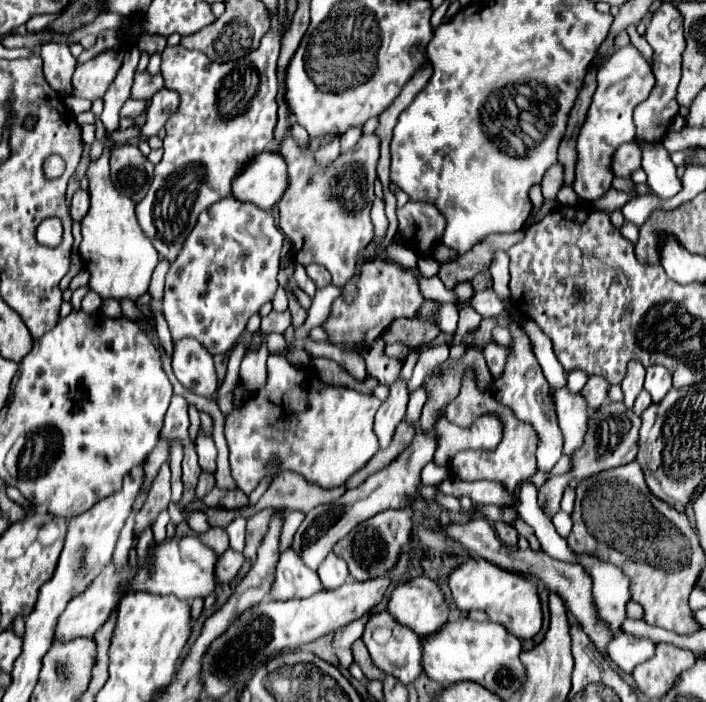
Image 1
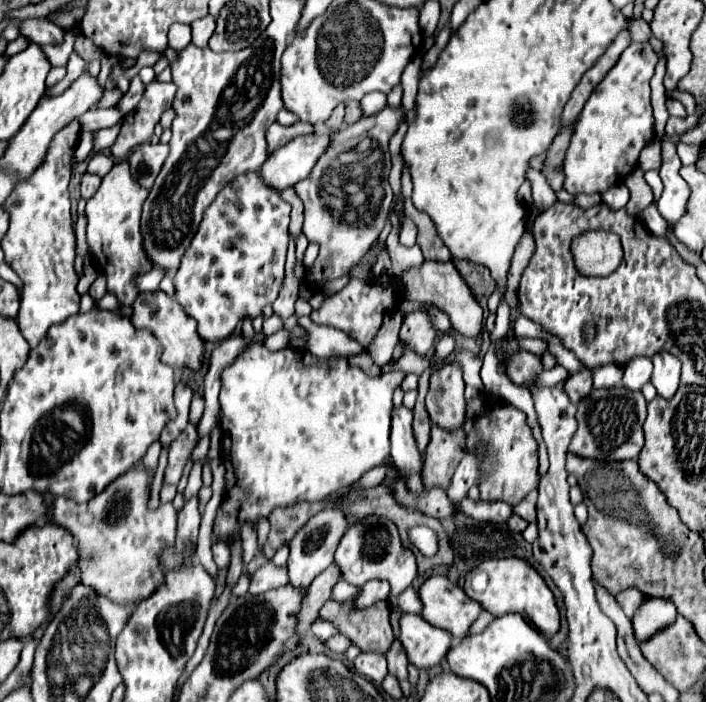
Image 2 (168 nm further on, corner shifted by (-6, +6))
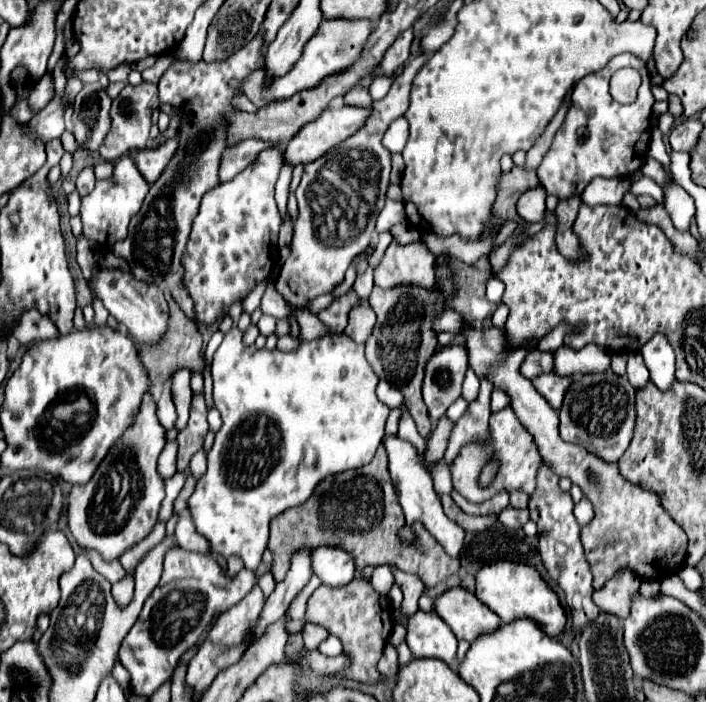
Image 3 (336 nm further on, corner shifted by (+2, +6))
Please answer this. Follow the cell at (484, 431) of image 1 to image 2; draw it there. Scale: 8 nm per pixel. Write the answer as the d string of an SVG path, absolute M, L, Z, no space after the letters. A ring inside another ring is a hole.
M447 365L431 377L427 411L433 423L445 431L455 431L463 423L463 377L461 369Z

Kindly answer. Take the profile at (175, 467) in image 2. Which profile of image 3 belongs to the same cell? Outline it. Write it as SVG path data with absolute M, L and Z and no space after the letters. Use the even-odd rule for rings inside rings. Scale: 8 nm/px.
M203 393L193 395L193 403L191 403L191 417L187 427L179 433L177 441L179 441L179 455L177 455L177 469L183 471L189 467L191 457L203 447L205 435L209 431L209 423L207 423L207 403Z

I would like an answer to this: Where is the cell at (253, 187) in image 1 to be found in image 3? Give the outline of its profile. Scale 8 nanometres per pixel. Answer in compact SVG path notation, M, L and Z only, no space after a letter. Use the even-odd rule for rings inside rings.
M341 105L341 107L329 107L319 115L319 119L307 123L287 145L285 145L285 163L299 165L299 163L311 163L325 155L331 147L339 145L341 141L349 139L353 133L357 133L369 119L371 107L353 107L353 105Z

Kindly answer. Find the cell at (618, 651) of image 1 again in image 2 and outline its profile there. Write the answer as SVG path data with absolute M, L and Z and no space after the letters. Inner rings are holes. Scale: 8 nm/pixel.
M645 599L633 617L637 643L651 639L665 627L673 625L675 619L677 619L677 611L673 603L667 603L667 599Z

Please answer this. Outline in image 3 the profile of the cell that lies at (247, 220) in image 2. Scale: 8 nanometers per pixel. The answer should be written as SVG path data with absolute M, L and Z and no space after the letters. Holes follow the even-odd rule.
M269 147L255 157L255 161L237 177L227 183L221 183L203 195L197 217L193 219L193 229L187 243L187 253L183 257L183 285L195 301L195 313L199 325L213 325L217 315L223 313L223 307L235 303L235 299L245 297L255 289L257 277L269 275L273 261L277 261L277 233L281 227L281 213L275 203L275 181L283 167L283 149Z

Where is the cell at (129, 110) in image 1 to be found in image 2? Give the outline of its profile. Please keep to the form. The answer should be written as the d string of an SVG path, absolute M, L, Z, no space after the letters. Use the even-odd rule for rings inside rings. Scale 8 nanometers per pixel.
M111 107L111 109L99 109L99 111L87 111L81 117L81 127L83 131L95 131L95 129L105 129L105 127L113 127L115 123L121 121L121 111L119 107Z

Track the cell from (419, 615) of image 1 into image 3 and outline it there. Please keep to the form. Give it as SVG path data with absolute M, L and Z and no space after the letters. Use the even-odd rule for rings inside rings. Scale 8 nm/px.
M463 587L451 589L435 599L435 611L451 627L457 639L469 643L501 627L501 619L487 605L483 605L475 593Z

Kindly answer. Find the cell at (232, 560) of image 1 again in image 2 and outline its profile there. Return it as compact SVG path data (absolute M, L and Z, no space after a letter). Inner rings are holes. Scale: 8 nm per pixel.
M215 541L211 549L213 549L213 559L215 559L217 567L225 569L229 565L229 545L223 541Z

